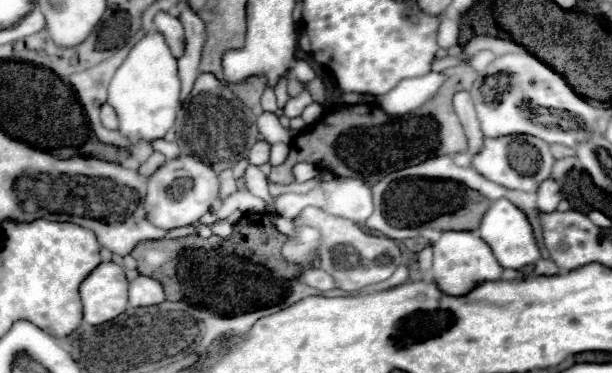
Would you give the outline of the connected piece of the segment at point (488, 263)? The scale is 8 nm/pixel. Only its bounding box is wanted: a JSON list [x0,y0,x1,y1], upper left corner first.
[434,232,504,296]

